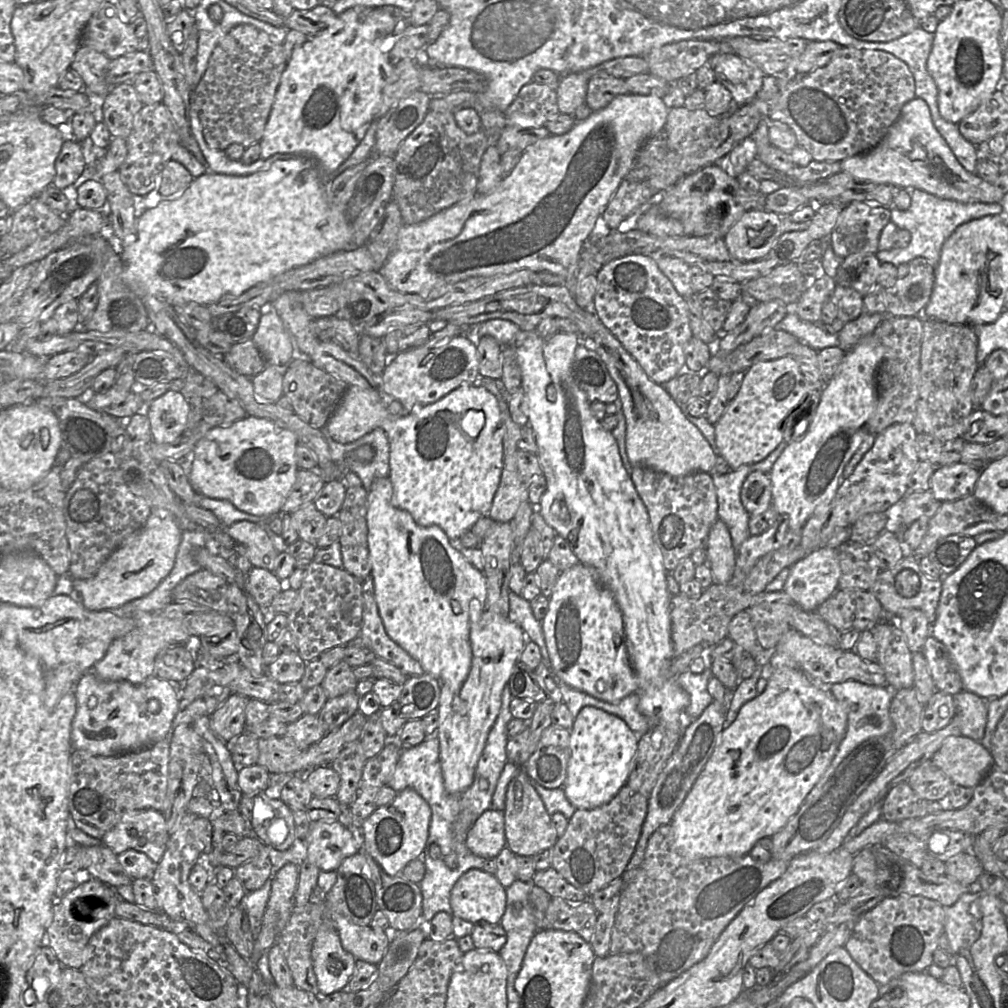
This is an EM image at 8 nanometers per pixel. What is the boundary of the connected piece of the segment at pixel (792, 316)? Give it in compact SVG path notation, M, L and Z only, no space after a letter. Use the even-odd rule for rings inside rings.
M794 310L788 311L774 329L792 334L801 343L807 344L816 351L839 346L838 334L827 332L818 323L800 319Z

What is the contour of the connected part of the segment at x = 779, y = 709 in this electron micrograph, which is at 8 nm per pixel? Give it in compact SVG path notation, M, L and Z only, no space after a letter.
M745 610L730 621L727 637L749 653L756 665L762 666L761 676L767 685L762 693L746 702L732 724L723 729L702 772L670 822L675 851L689 859L749 854L758 839L772 837L780 831L829 766L847 727L844 705L828 689L822 689L823 685L831 684L816 683L799 669L771 668L769 659L775 650L761 647Z

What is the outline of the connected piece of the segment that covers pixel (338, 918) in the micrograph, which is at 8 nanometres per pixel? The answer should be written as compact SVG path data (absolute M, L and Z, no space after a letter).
M331 909L329 911L342 947L356 960L378 965L388 949L391 933L383 929L373 929L370 925L356 925L341 914Z

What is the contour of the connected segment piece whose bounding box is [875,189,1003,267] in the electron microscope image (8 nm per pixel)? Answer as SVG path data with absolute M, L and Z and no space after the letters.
M911 189L910 197L911 205L907 210L890 209L890 221L899 229L905 229L910 232L910 242L903 249L892 248L890 250L878 251L875 256L880 263L891 263L898 267L904 263L908 264L917 257L922 257L933 267L936 267L940 260L944 242L960 225L987 215L998 215L1003 212L1000 203L963 203L939 198L920 189Z

